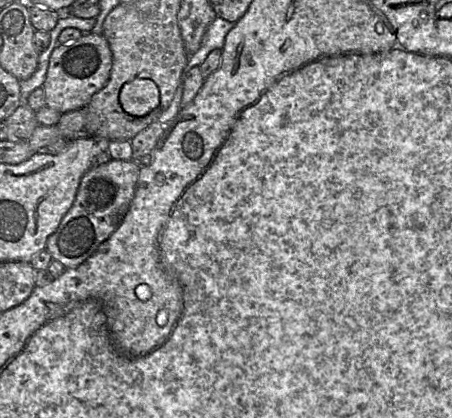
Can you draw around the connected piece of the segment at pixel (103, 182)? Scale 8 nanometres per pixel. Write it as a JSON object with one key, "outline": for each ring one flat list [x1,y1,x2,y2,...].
{"outline":[[114,160,92,166,81,178,75,200,58,229,47,238,46,250,66,268,75,268,89,258,116,231,129,210,141,165,132,160]]}

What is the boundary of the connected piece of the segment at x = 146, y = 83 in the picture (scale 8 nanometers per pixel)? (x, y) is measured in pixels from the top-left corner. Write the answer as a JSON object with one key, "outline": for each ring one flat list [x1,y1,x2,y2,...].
{"outline":[[134,79,121,88,119,102,126,113,134,117,146,116,159,106,159,88,151,79]]}

